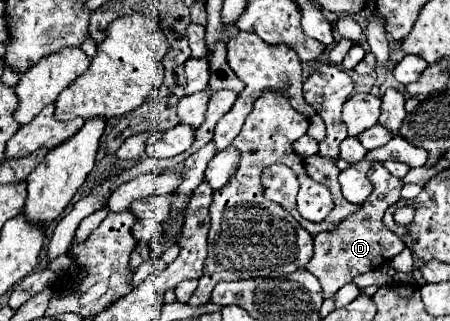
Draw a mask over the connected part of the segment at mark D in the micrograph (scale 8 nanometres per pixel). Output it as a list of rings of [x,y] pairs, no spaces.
[[[372,163],[370,179],[374,183],[374,191],[362,203],[362,207],[352,217],[346,217],[332,233],[322,233],[320,237],[314,237],[314,257],[306,269],[320,279],[324,297],[334,297],[334,293],[348,281],[352,281],[356,275],[382,267],[386,261],[390,261],[406,247],[382,223],[384,211],[400,201],[400,189],[404,183],[392,177],[380,163]]]

